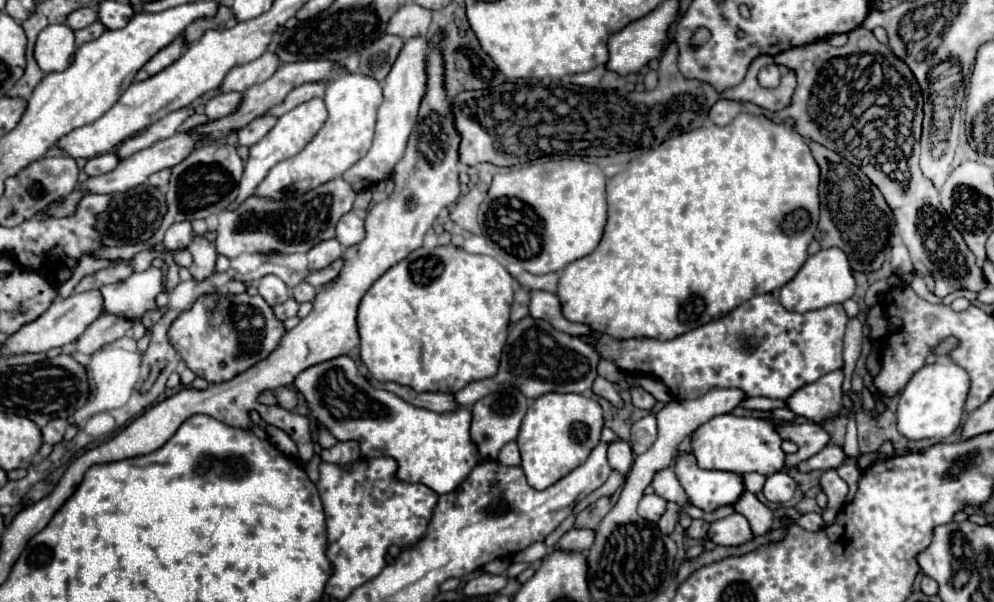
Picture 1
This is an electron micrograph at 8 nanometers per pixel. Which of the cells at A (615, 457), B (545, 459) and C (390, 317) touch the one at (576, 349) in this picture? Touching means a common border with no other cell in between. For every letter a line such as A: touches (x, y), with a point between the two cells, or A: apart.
A: apart
B: touches (559, 392)
C: touches (498, 365)

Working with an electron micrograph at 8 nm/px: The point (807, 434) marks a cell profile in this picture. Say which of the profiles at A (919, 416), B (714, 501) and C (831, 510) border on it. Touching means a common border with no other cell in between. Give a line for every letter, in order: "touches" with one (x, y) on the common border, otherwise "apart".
A: apart
B: apart
C: apart

